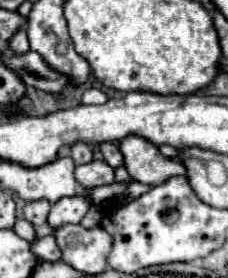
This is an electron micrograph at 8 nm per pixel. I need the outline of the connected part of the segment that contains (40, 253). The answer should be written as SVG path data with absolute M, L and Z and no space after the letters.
M48 235L48 237L36 237L30 243L30 251L36 257L40 257L42 261L60 261L60 255L62 255L52 235Z

